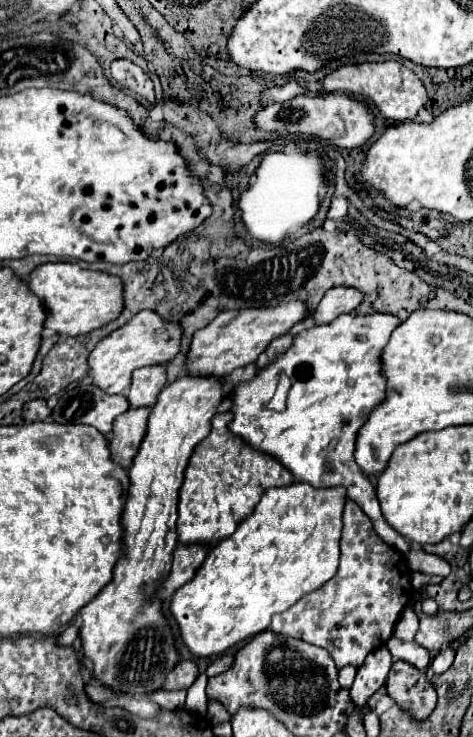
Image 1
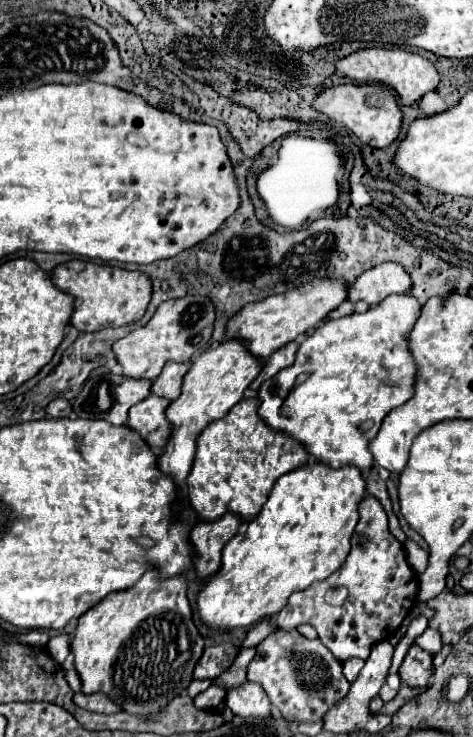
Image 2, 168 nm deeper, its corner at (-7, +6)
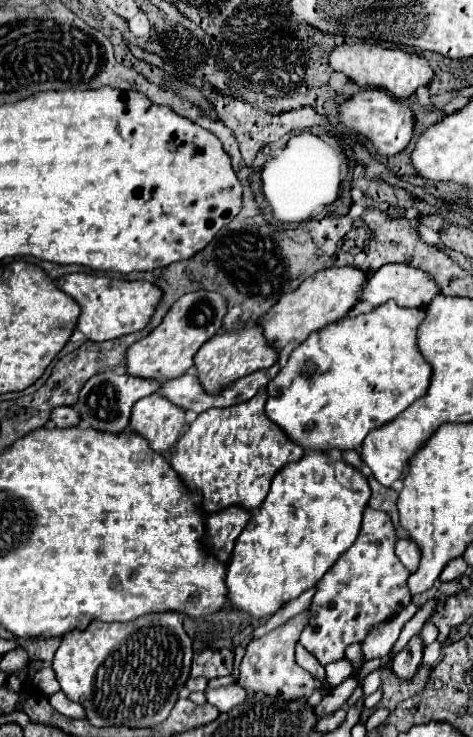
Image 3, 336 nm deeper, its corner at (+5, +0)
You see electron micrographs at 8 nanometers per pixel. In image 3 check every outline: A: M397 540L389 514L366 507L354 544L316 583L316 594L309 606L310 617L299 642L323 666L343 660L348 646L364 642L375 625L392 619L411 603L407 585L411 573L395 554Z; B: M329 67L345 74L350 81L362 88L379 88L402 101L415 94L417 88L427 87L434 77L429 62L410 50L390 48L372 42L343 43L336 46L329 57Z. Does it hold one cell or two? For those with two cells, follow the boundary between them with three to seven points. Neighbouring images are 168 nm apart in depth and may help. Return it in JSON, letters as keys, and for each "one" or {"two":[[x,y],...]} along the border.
{"A":"one","B":"one"}

